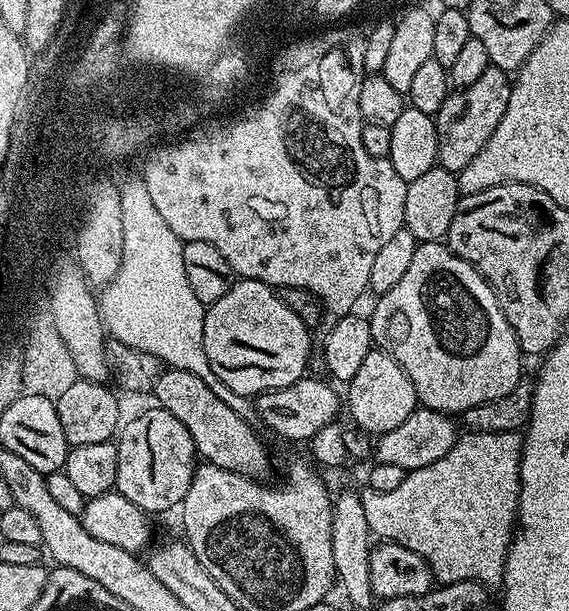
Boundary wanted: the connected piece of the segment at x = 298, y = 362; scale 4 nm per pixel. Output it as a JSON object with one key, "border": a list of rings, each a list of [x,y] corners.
{"border":[[[237,278],[226,293],[226,297],[218,297],[218,301],[207,304],[204,313],[204,332],[202,341],[206,349],[206,361],[210,361],[210,369],[218,373],[218,378],[226,381],[234,393],[242,393],[255,397],[263,391],[282,389],[286,385],[294,385],[305,378],[308,357],[312,353],[313,332],[304,324],[302,317],[280,300],[277,288],[269,283],[253,279]]]}

